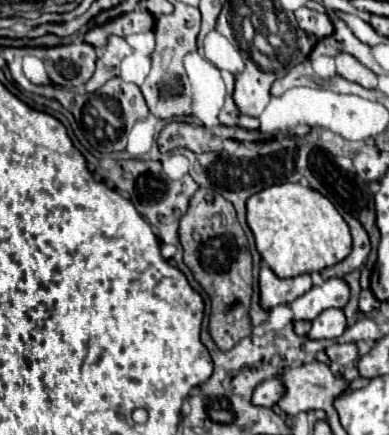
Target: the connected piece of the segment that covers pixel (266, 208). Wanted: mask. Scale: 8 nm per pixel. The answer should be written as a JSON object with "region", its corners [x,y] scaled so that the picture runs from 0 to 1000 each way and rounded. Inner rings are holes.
{"region":[[[733,418],[702,423],[635,460],[635,515],[650,529],[671,593],[717,639],[753,639],[784,625],[825,625],[892,593],[902,579],[897,520],[866,478],[825,441]]]}

